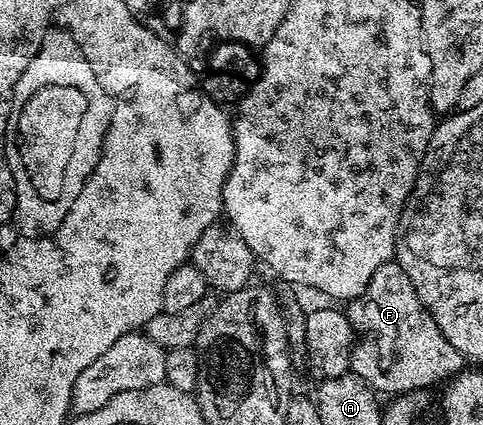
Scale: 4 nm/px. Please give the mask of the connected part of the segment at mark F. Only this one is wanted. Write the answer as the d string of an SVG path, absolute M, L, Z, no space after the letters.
M396 261L385 263L375 271L364 296L348 304L347 314L353 323L354 332L360 336L359 342L353 348L352 374L359 376L368 387L372 387L382 396L405 397L413 393L409 391L416 387L431 386L440 375L456 377L466 370L466 356L461 355L459 349L455 349L455 345L447 341L447 337L443 337L439 325L435 325L431 313L423 305L415 285L411 285L411 277L407 277L407 273Z

